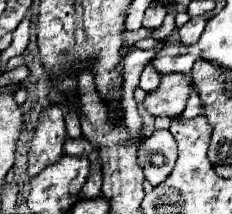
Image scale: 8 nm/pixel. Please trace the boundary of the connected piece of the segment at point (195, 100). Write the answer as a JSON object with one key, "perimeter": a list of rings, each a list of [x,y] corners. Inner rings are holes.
{"perimeter":[[[192,87],[191,95],[187,101],[186,108],[181,114],[181,117],[184,119],[193,119],[196,116],[202,115],[202,102],[194,89]]]}

